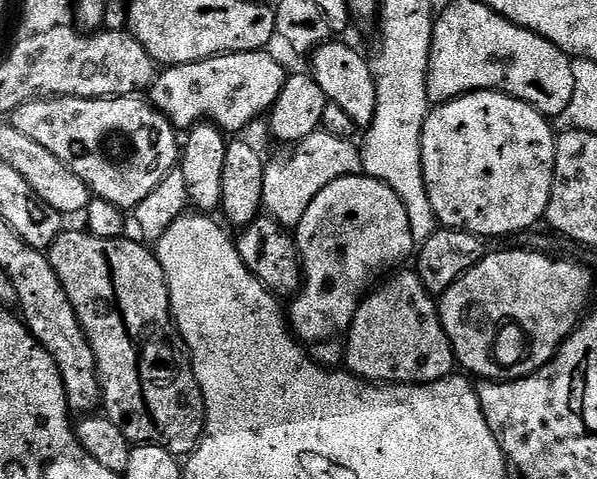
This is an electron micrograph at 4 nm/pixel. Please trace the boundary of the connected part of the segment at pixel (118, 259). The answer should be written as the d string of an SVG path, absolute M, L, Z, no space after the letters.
M85 230L80 231L62 231L61 235L55 238L55 242L47 250L47 255L59 282L63 282L63 290L67 290L67 298L71 298L71 306L75 310L75 314L81 323L81 329L85 331L85 337L89 339L89 345L95 354L97 376L101 380L104 415L108 416L111 422L115 422L115 426L119 426L119 430L123 430L123 434L134 445L154 444L157 447L162 447L165 451L169 451L173 457L188 458L192 456L193 451L200 445L202 436L205 435L205 400L201 396L200 383L193 373L193 366L187 355L185 342L181 339L181 334L177 331L177 326L174 324L169 311L169 283L165 277L163 266L157 261L156 251L136 239L134 239L135 241L125 240L126 238L108 240L98 236L90 236Z

